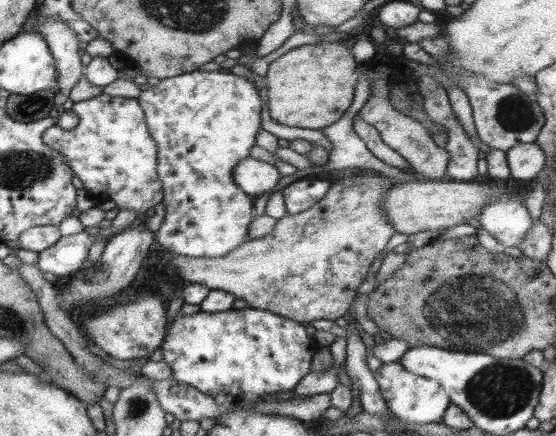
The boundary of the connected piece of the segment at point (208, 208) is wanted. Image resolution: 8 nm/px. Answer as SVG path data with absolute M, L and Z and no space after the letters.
M196 69L161 79L156 86L141 91L137 104L157 148L156 173L162 184L161 203L165 208L165 216L153 234L155 241L172 254L193 258L217 258L235 250L247 240L254 198L235 186L231 171L235 163L249 157L250 148L255 146L255 134L261 130L261 102L256 89L239 76Z

